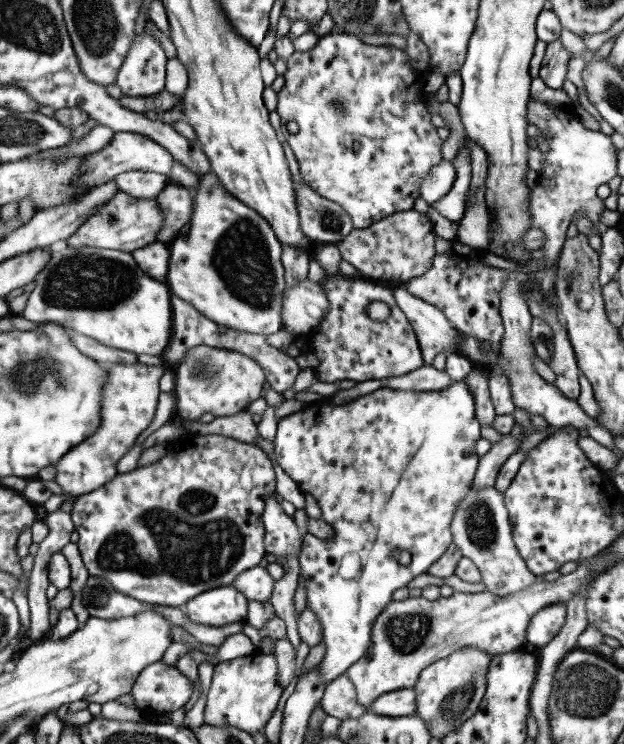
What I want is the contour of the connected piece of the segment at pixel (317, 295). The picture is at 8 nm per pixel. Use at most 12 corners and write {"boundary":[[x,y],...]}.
{"boundary":[[321,284],[284,286],[278,332],[307,334],[328,308]]}

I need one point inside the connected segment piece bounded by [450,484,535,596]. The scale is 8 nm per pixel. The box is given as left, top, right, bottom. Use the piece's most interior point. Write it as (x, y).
(480, 528)

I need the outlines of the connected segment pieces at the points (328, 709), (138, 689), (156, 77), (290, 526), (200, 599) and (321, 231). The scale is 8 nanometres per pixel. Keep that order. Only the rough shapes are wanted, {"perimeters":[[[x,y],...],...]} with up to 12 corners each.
{"perimeters":[[[345,673],[325,685],[319,702],[339,720],[365,708]],[[161,658],[139,671],[130,694],[140,710],[171,713],[191,681]],[[137,36],[114,83],[123,96],[164,89],[159,39]],[[274,491],[261,522],[270,559],[299,556],[307,536],[283,513]],[[233,585],[191,598],[181,609],[195,624],[243,621],[247,600]],[[293,183],[299,230],[335,244],[351,232],[343,207]]]}

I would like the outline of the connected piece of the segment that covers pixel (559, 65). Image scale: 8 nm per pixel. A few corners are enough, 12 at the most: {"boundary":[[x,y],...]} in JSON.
{"boundary":[[559,38],[546,43],[538,77],[561,88],[572,56]]}

